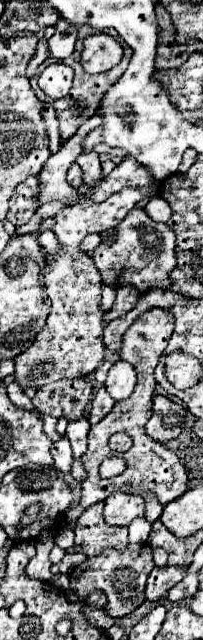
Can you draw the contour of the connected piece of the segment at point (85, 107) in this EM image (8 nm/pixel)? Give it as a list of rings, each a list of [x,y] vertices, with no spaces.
[[[119,40],[119,42],[121,42],[121,46],[123,46],[123,50],[125,50],[123,60],[121,60],[113,70],[107,70],[107,72],[97,74],[97,76],[89,76],[87,72],[81,70],[81,66],[79,66],[79,52],[75,52],[73,56],[69,56],[69,58],[63,60],[65,64],[69,64],[69,66],[75,68],[75,78],[73,78],[73,86],[71,86],[69,94],[67,94],[65,98],[61,98],[61,100],[53,100],[53,106],[55,106],[55,110],[57,110],[57,118],[59,118],[59,122],[61,122],[61,140],[69,140],[69,138],[77,132],[77,128],[79,128],[85,120],[89,120],[89,118],[95,114],[95,110],[97,110],[97,106],[99,106],[99,100],[101,100],[101,94],[125,72],[127,64],[129,64],[129,58],[131,58],[131,48],[129,48],[123,40]]]

